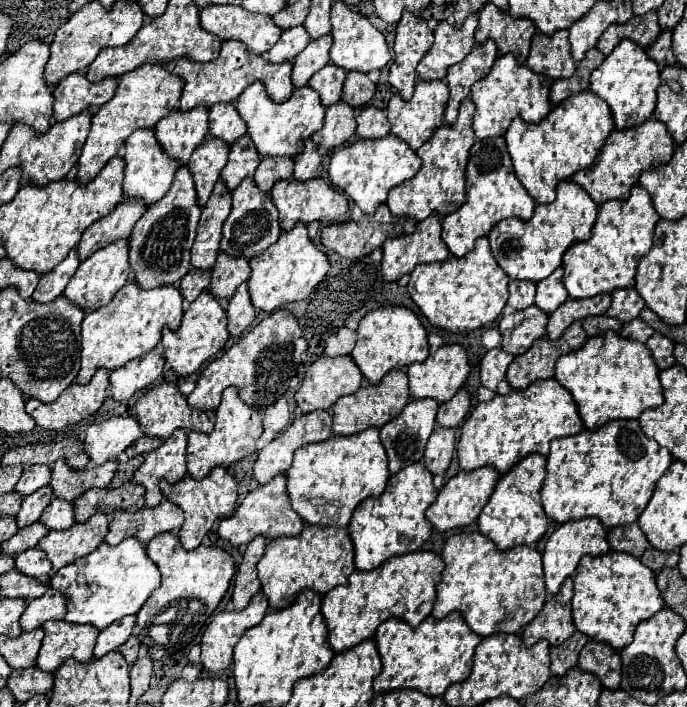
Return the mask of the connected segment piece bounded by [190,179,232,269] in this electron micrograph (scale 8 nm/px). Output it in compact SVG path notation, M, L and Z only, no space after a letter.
M218 179L208 203L202 207L202 219L192 247L192 259L190 259L192 267L198 269L214 267L222 237L222 225L230 215L230 207L232 207L232 191L226 189L226 183L222 179Z

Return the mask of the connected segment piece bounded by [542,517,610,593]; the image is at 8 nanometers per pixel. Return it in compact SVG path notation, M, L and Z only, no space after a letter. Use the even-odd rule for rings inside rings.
M576 519L576 521L566 521L554 529L554 533L546 541L546 549L542 553L544 561L544 579L546 579L546 589L550 593L556 593L566 577L570 577L582 555L604 555L610 551L610 545L606 541L606 527L598 519Z

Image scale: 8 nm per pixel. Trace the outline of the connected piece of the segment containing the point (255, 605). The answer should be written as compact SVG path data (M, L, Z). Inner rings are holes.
M258 591L246 609L216 613L202 635L202 665L210 671L222 671L232 663L232 651L242 633L254 627L268 611L268 599Z

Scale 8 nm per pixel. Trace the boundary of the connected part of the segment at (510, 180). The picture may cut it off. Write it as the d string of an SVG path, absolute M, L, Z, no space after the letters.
M498 135L492 139L476 141L470 149L470 159L466 169L466 203L442 219L442 239L452 255L462 257L474 247L474 241L482 235L488 235L498 221L506 217L520 217L526 221L532 217L534 207L536 201L516 179L512 157L508 153L504 137Z

